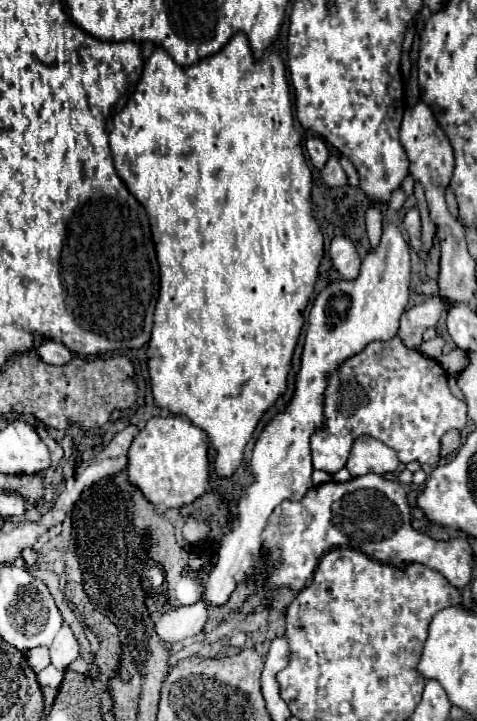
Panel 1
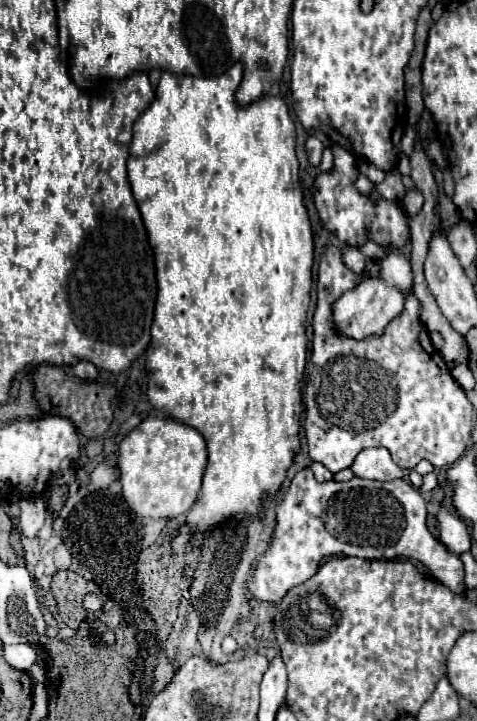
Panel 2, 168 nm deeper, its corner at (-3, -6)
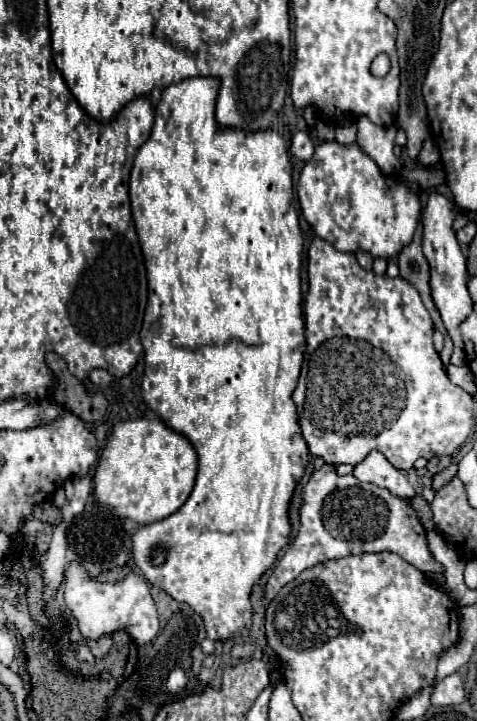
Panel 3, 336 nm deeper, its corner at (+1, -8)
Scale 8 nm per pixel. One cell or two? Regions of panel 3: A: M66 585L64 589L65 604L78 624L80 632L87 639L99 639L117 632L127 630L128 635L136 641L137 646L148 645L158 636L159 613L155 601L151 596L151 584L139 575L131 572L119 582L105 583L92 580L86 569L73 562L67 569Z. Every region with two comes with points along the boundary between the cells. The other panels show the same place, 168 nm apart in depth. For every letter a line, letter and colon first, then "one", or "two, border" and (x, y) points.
A: one

